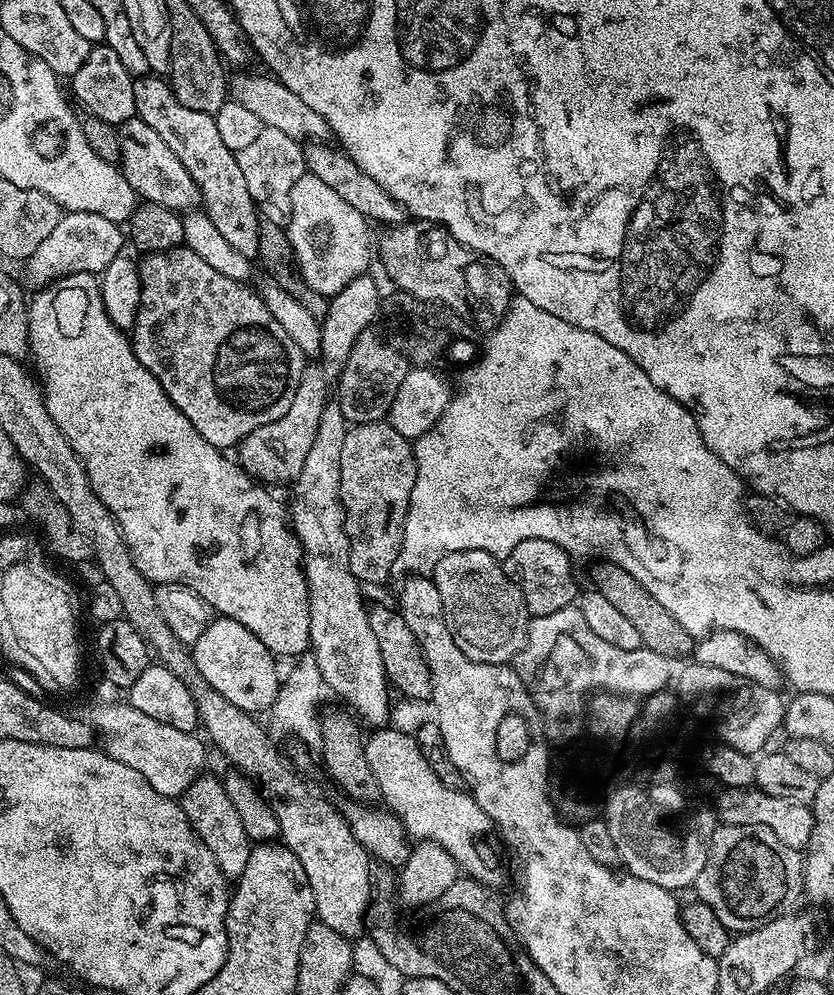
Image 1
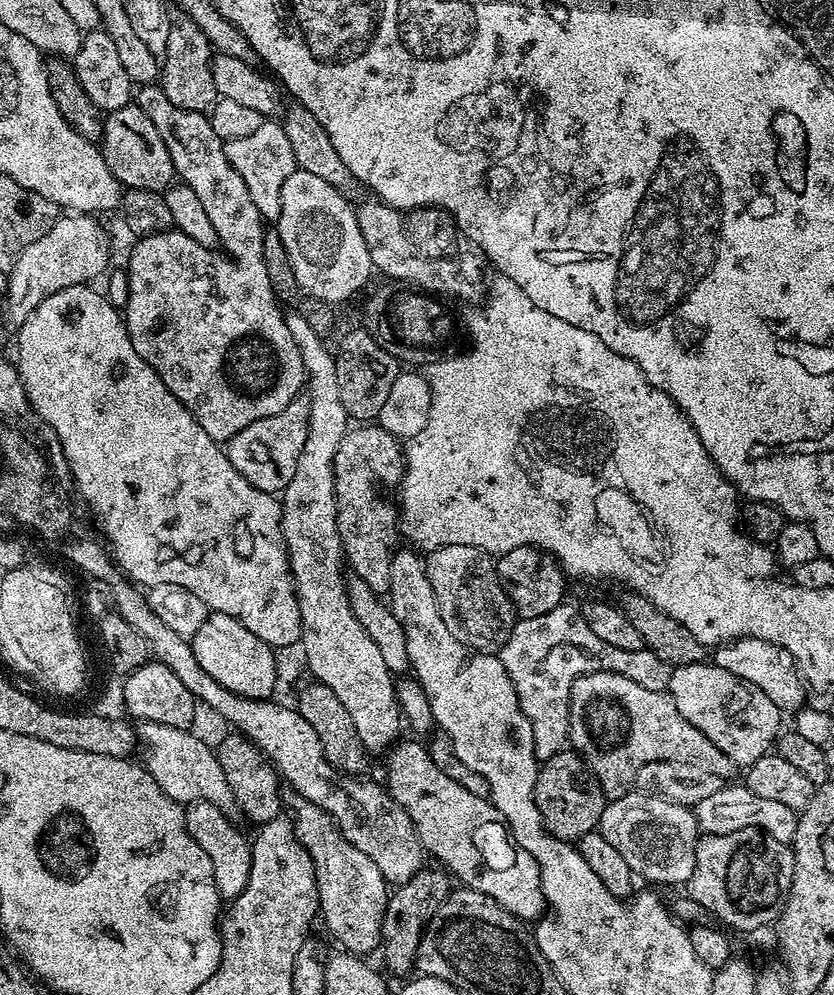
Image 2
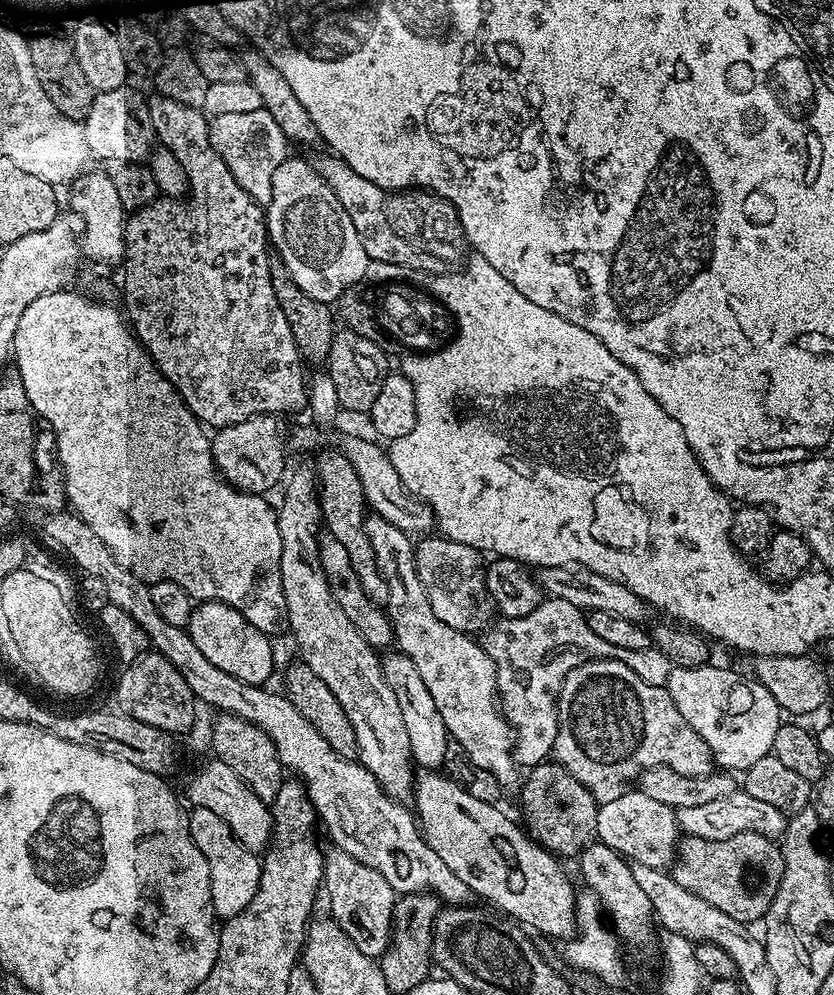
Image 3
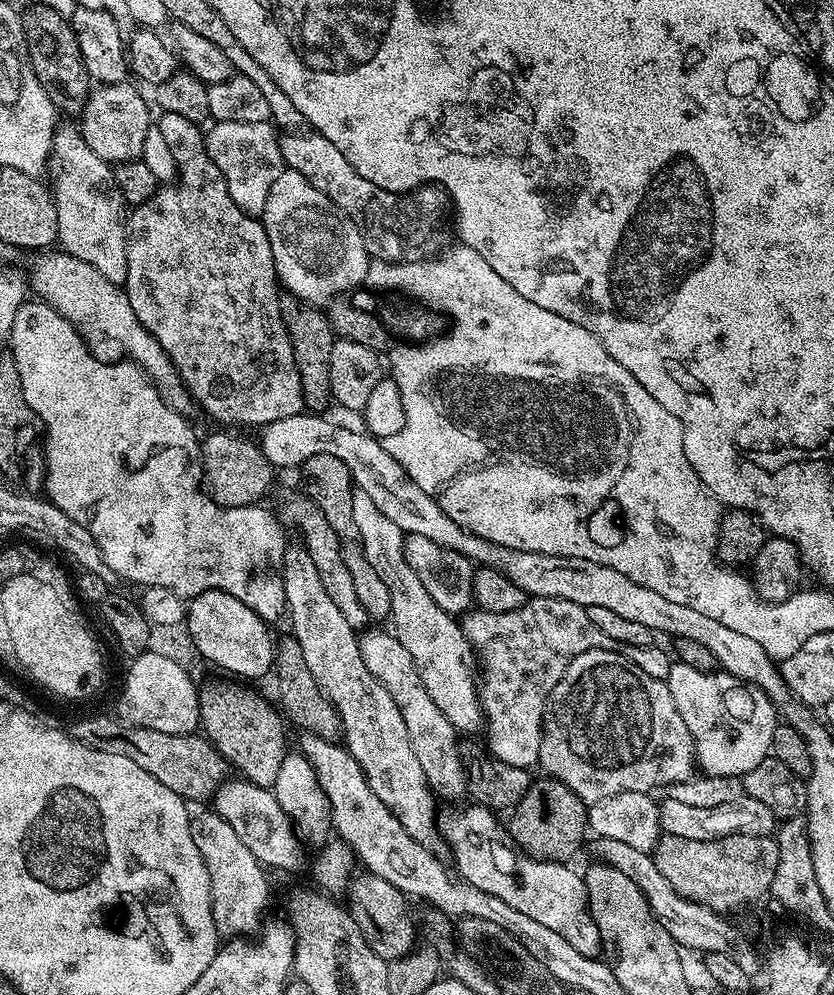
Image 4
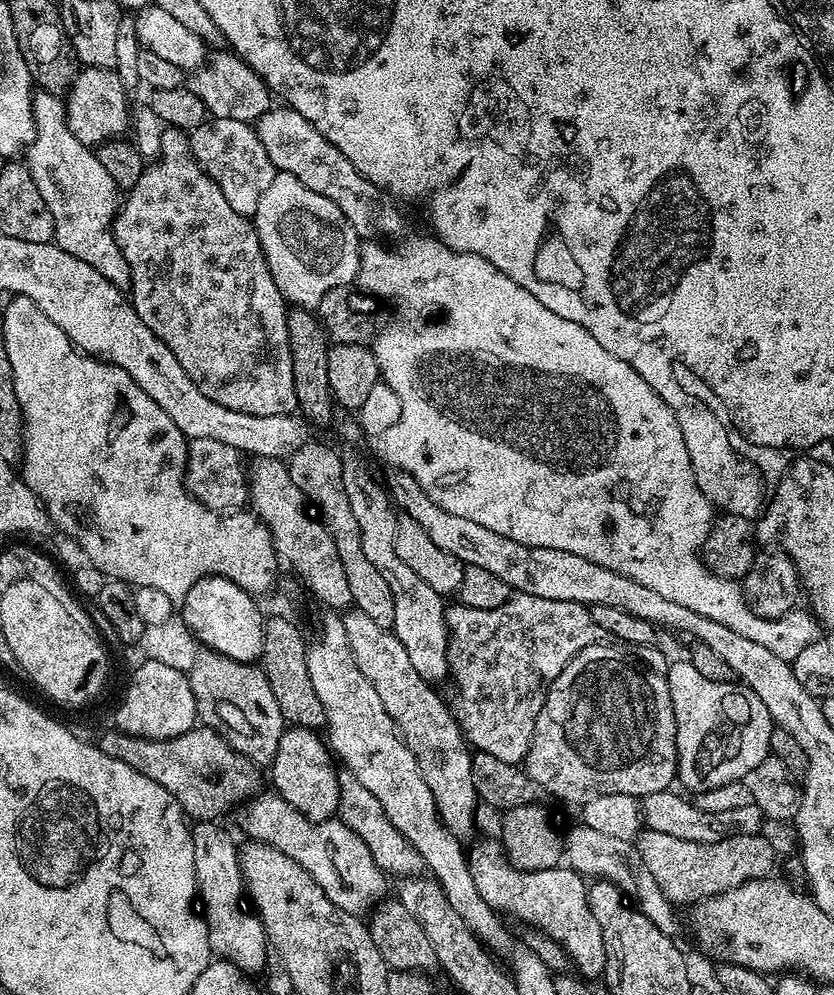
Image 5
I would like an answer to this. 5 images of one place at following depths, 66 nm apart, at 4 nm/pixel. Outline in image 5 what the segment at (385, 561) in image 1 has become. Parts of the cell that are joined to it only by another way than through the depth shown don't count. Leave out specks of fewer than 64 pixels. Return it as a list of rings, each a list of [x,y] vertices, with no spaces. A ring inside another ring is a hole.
[[[309,439],[292,456],[288,457],[288,473],[294,478],[294,486],[302,490],[305,500],[318,513],[319,519],[330,530],[334,546],[338,546],[338,558],[342,558],[342,567],[346,569],[346,582],[350,585],[352,604],[362,614],[367,614],[377,626],[391,629],[394,622],[394,594],[386,586],[386,578],[374,570],[362,550],[362,534],[358,522],[350,511],[350,498],[346,498],[346,482],[342,482],[344,460],[332,448]],[[317,508],[317,509],[316,509]],[[320,511],[320,512],[319,512]]]

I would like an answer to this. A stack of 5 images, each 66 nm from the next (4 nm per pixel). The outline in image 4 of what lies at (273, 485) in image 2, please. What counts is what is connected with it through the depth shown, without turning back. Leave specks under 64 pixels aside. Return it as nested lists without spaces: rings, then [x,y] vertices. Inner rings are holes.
[[[212,432],[203,437],[200,463],[204,465],[203,485],[214,502],[224,508],[260,504],[272,484],[274,469],[255,439],[243,440],[228,432]]]

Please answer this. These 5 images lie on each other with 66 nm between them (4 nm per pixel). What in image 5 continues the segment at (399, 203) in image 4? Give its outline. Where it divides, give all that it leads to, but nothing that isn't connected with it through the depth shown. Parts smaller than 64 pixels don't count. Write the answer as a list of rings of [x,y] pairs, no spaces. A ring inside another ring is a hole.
[[[273,106],[254,121],[254,127],[276,171],[294,174],[298,182],[310,186],[310,190],[322,194],[322,198],[330,198],[330,202],[346,214],[346,222],[354,226],[357,236],[388,238],[384,236],[396,236],[403,230],[404,216],[400,213],[401,205],[396,197],[358,174],[350,158],[346,158],[338,146],[326,142],[326,138],[322,138],[306,118],[302,118],[302,114],[287,106]]]

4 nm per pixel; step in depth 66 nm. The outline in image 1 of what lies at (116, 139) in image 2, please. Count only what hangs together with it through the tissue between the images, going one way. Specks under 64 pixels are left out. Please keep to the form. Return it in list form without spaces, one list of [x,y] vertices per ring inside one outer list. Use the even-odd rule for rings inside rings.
[[[131,116],[124,124],[119,125],[120,133],[120,172],[130,182],[141,201],[166,206],[172,212],[183,214],[195,209],[201,203],[200,188],[190,178],[190,170],[178,162],[178,154],[162,142],[158,130],[154,126],[146,126],[139,116]]]

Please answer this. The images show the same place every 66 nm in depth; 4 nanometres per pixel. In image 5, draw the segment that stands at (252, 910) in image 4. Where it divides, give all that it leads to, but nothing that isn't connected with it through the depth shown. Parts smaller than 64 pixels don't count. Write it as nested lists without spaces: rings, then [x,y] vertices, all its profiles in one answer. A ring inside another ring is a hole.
[[[202,820],[191,825],[198,904],[208,927],[213,953],[221,960],[229,960],[241,972],[253,974],[252,972],[263,970],[268,956],[270,960],[268,936],[264,933],[259,916],[246,907],[246,889],[240,869],[238,844],[220,826],[211,820]]]

